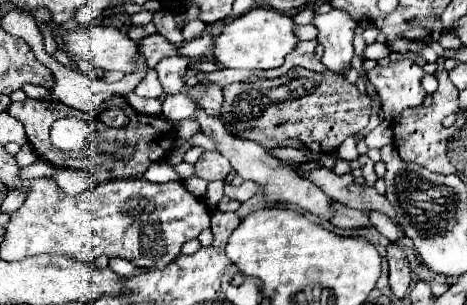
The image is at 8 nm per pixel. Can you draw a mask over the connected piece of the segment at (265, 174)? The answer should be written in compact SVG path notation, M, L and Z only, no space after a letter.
M202 108L196 112L194 120L200 124L202 134L206 134L210 140L214 140L216 150L218 150L222 156L226 156L226 158L230 160L234 172L238 172L244 180L252 180L252 182L256 182L256 184L260 184L260 186L264 188L264 194L266 194L266 200L268 200L268 202L290 202L290 204L300 206L302 210L308 210L308 212L320 216L322 220L328 220L328 218L330 218L330 212L332 212L332 210L330 210L330 198L328 198L318 186L314 186L310 180L300 178L300 176L296 174L296 170L284 166L282 160L270 156L270 154L266 152L266 148L262 148L260 144L256 144L256 142L252 142L252 140L234 138L234 136L228 132L226 124L222 124L220 118L208 116Z

